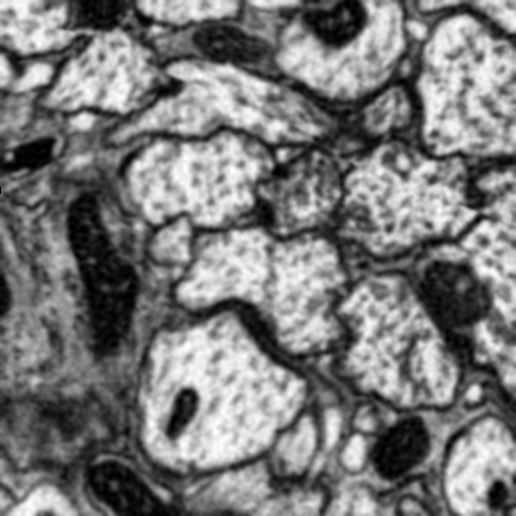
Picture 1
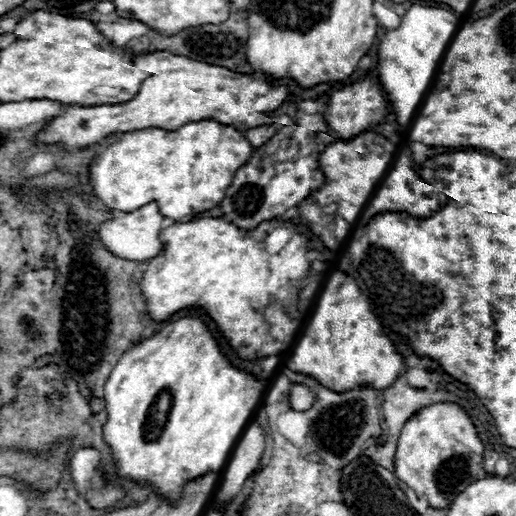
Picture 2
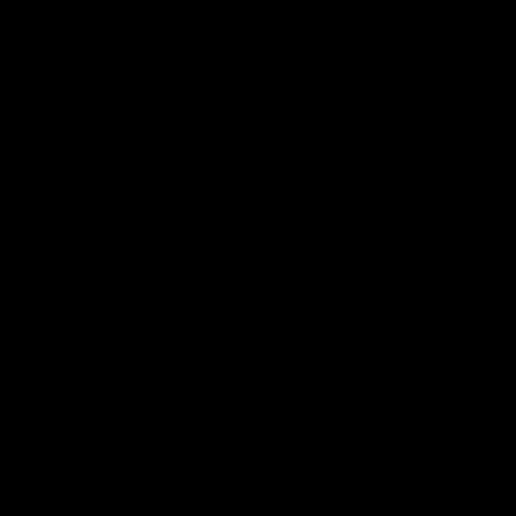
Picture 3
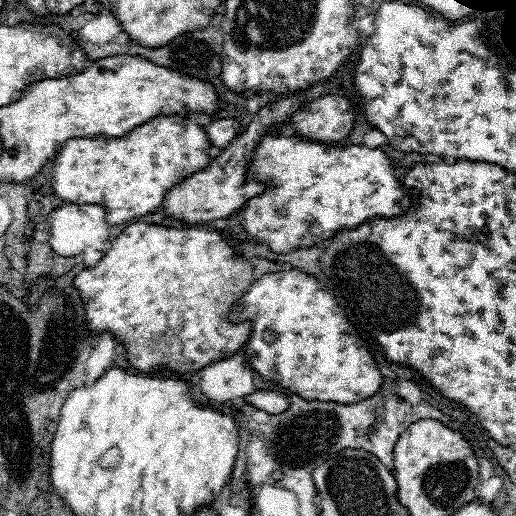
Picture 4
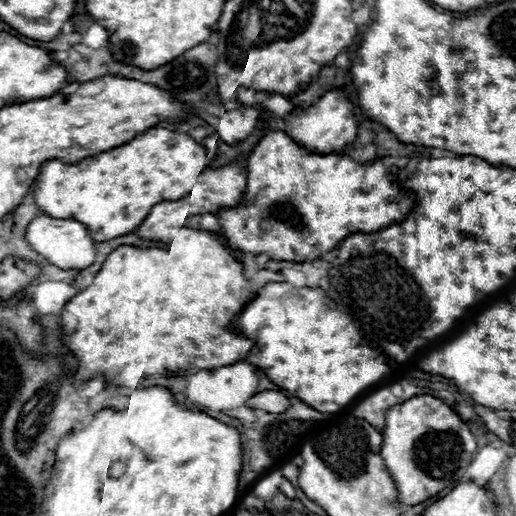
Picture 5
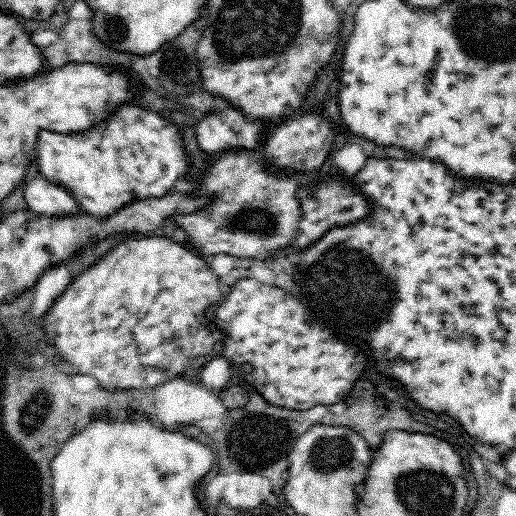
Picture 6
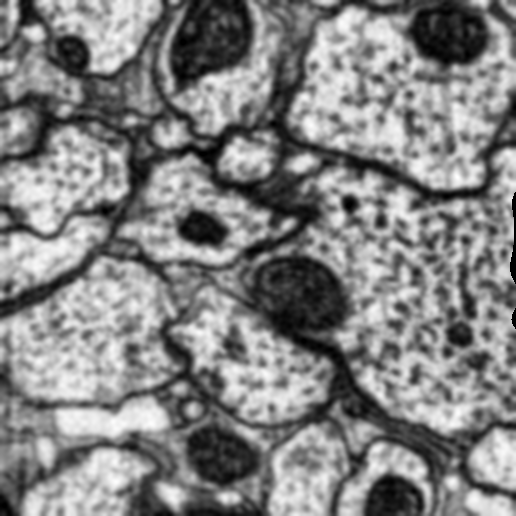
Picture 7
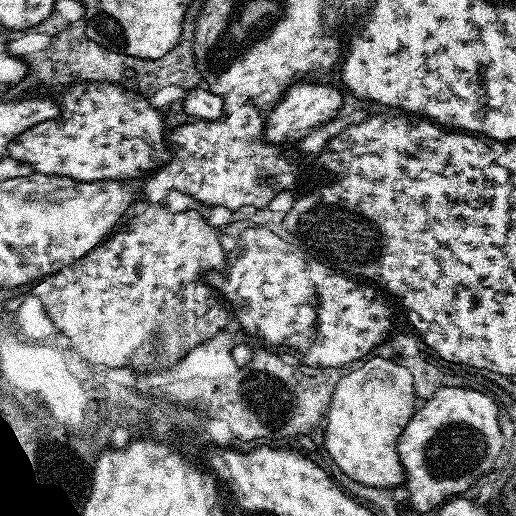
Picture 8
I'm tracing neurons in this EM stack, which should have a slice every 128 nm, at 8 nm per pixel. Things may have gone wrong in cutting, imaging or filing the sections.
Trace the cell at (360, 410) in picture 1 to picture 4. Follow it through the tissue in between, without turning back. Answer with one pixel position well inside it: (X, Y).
(270, 401)

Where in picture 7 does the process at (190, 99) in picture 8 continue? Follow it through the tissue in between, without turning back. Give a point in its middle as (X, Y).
(170, 135)

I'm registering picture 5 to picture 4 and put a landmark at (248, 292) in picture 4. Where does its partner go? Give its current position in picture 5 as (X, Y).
(265, 300)

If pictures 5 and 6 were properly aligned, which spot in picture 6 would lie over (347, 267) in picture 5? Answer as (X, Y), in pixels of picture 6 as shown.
(327, 262)

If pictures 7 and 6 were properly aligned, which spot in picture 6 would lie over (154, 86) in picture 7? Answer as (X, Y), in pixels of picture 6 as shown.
(188, 72)

